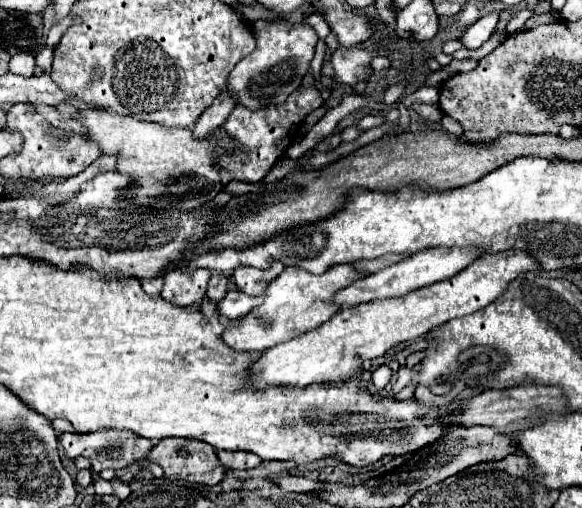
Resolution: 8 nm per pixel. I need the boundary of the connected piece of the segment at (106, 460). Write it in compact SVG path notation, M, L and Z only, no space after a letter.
M112 430L96 432L96 434L78 434L78 432L62 432L60 444L68 460L76 460L80 456L88 458L96 472L104 468L120 470L132 464L138 458L144 458L146 452L154 444L146 444L142 436L114 436Z

